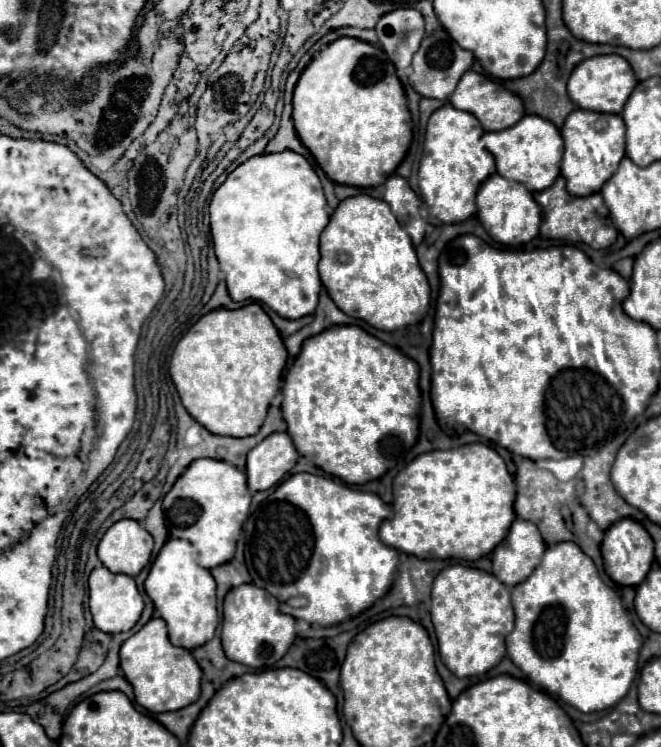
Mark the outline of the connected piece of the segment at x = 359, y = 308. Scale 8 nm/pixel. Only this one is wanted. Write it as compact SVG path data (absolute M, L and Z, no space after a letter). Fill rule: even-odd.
M356 195L344 199L338 205L338 209L330 217L328 227L320 235L318 271L332 301L350 317L362 319L376 329L396 331L420 323L426 317L430 305L428 279L418 265L418 257L408 233L400 229L400 223L386 201L374 199L370 195Z

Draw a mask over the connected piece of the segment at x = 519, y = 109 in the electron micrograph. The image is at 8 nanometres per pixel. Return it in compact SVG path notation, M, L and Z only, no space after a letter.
M468 71L464 73L464 77L460 79L458 87L454 89L452 97L448 99L452 107L460 109L460 111L468 111L472 113L484 127L484 131L500 131L500 129L508 129L512 127L516 121L520 121L520 117L524 117L524 105L520 101L520 97L516 97L514 93L506 91L500 83L496 83L494 79Z

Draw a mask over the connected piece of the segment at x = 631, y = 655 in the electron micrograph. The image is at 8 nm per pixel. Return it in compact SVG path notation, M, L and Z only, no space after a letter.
M572 541L556 543L546 549L534 573L512 589L516 627L506 637L508 657L538 687L558 695L582 713L594 713L616 705L630 689L638 671L642 637L626 617L620 597L600 579L594 561Z

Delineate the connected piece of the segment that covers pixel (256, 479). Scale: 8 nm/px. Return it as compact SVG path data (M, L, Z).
M272 433L258 443L246 461L248 487L252 493L266 491L282 481L282 477L296 465L298 451L288 433Z

